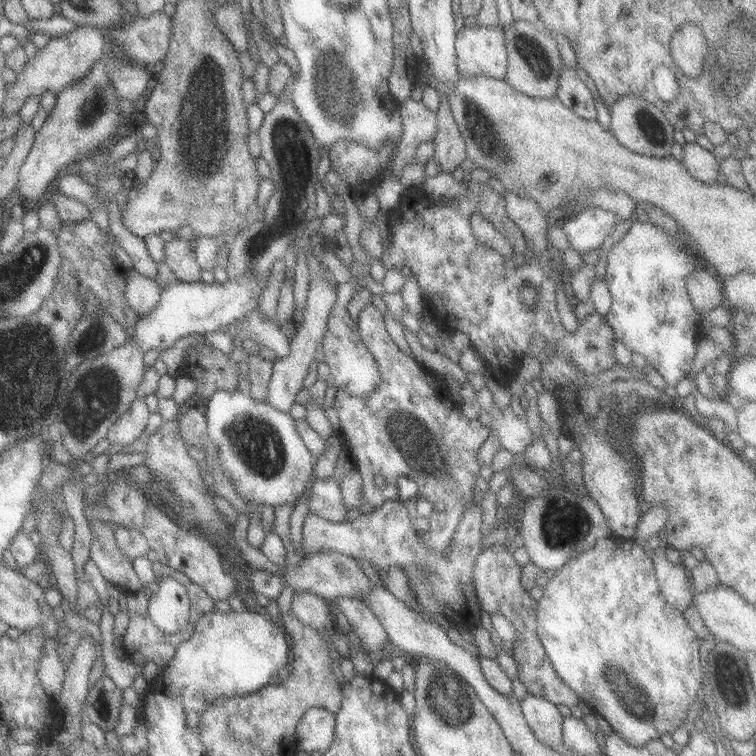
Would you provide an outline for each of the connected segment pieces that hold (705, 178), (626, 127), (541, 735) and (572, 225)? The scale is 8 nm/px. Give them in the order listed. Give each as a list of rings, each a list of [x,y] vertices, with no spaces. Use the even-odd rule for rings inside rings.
[[[695,142],[684,143],[682,152],[680,163],[694,179],[707,184],[716,182],[718,163],[707,149],[699,147]]]
[[[631,95],[621,96],[608,107],[610,123],[607,130],[616,138],[616,141],[635,154],[651,157],[667,157],[668,152],[663,148],[651,144],[637,120],[637,106],[648,104],[645,99],[634,98]]]
[[[533,695],[524,696],[520,701],[520,711],[533,736],[547,748],[562,751],[562,716],[558,707],[545,699]]]
[[[596,206],[583,207],[570,218],[558,223],[567,242],[581,254],[598,250],[603,238],[609,234],[616,218],[606,210]]]

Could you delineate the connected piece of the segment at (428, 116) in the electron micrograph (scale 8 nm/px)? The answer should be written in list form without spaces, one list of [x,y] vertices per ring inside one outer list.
[[[411,99],[398,105],[402,135],[395,145],[392,157],[392,171],[399,180],[400,172],[413,158],[418,144],[433,138],[436,129],[436,113],[429,111],[421,102]]]

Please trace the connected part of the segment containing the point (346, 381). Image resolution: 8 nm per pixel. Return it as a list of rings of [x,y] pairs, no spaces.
[[[352,276],[348,282],[336,284],[336,298],[333,309],[328,315],[326,330],[321,341],[323,351],[323,363],[329,367],[329,378],[333,380],[335,388],[342,388],[349,396],[365,396],[376,388],[378,384],[379,370],[371,358],[371,354],[365,350],[359,336],[357,335],[356,321],[349,319],[345,306],[349,298],[363,286],[361,278]]]

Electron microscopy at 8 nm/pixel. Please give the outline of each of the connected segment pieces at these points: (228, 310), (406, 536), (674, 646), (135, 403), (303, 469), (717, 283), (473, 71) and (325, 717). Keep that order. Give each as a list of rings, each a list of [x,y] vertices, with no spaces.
[[[242,274],[243,278],[223,283],[199,284],[171,282],[160,288],[159,300],[155,309],[142,315],[134,324],[133,341],[139,351],[165,351],[175,340],[189,335],[204,335],[211,332],[223,331],[225,327],[241,321],[241,317],[257,307],[257,299],[263,291],[264,282],[255,278],[254,274]]]
[[[386,500],[374,507],[370,513],[363,513],[353,520],[327,522],[307,514],[301,527],[302,546],[306,554],[329,550],[369,562],[375,570],[401,568],[405,572],[408,587],[422,608],[436,613],[443,624],[457,629],[471,630],[479,620],[479,610],[473,586],[473,563],[481,548],[481,507],[471,502],[461,513],[459,522],[449,541],[449,552],[441,554],[427,550],[417,538],[406,508],[399,500]]]
[[[617,536],[596,540],[591,548],[569,559],[557,572],[548,574],[546,581],[542,587],[542,595],[536,600],[536,635],[555,674],[563,684],[571,687],[580,698],[583,708],[599,714],[611,726],[613,733],[618,734],[627,744],[634,747],[642,747],[647,741],[658,739],[662,734],[670,735],[699,709],[697,690],[702,688],[702,671],[697,650],[701,640],[694,635],[682,613],[664,601],[653,576],[652,558],[637,543],[632,539]]]
[[[133,399],[128,409],[107,428],[105,439],[110,446],[125,447],[139,438],[147,423],[147,407],[142,399]]]
[[[238,388],[233,392],[217,390],[205,399],[205,407],[201,411],[205,418],[207,440],[217,447],[220,468],[223,475],[233,485],[236,494],[246,503],[255,503],[259,507],[293,504],[304,491],[307,480],[314,476],[316,457],[301,443],[301,439],[295,432],[295,422],[291,416],[275,410],[266,401],[255,402]]]
[[[705,266],[687,275],[684,280],[684,288],[695,311],[713,310],[719,306],[719,302],[723,298],[721,280]]]
[[[472,24],[457,30],[454,51],[458,74],[485,75],[495,80],[504,80],[506,52],[500,24]]]
[[[319,707],[305,710],[297,721],[294,738],[297,750],[323,753],[332,743],[334,731],[334,715],[331,711]]]

